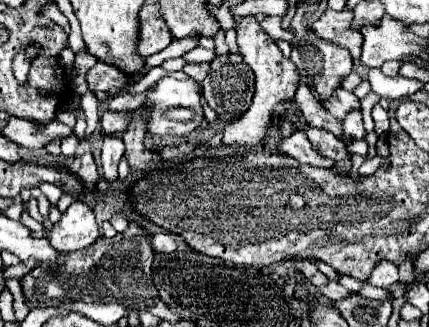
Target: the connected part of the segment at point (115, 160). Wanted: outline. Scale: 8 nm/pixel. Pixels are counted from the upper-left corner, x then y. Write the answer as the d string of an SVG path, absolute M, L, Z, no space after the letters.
M107 137L103 143L103 153L101 153L101 163L103 163L103 177L107 183L117 181L117 165L125 153L125 145L121 139Z

